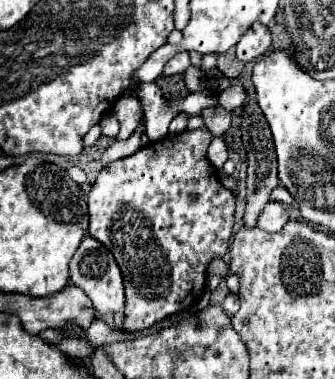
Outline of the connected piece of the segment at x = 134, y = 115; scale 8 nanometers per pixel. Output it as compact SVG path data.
M134 94L122 96L122 98L114 104L114 116L116 116L118 122L120 122L118 138L120 138L120 140L128 140L128 138L136 132L140 120L142 120L142 104L140 104L140 100L138 100Z

